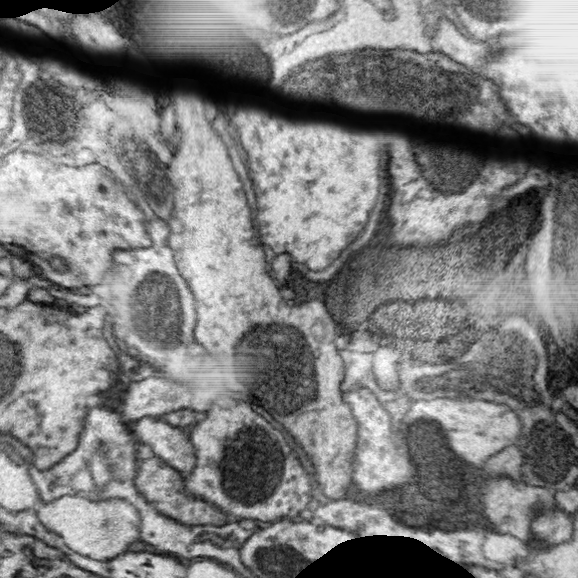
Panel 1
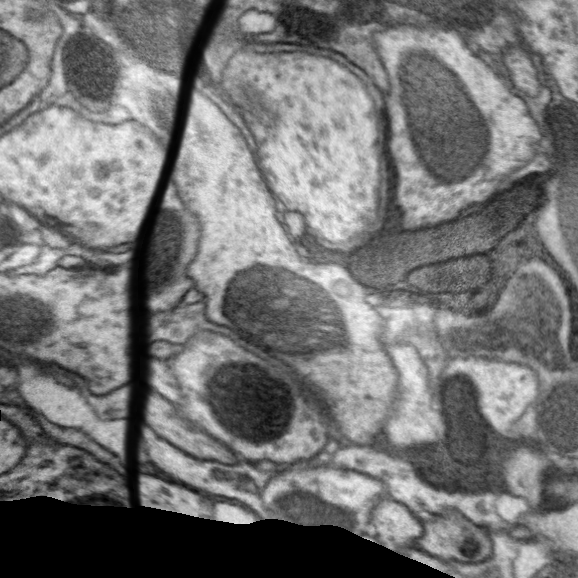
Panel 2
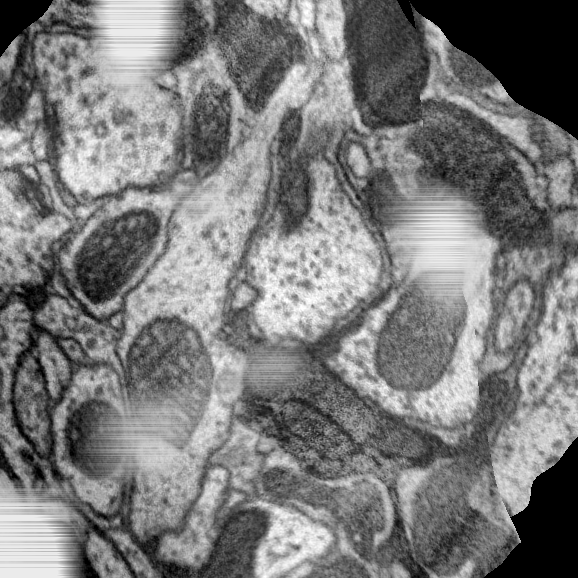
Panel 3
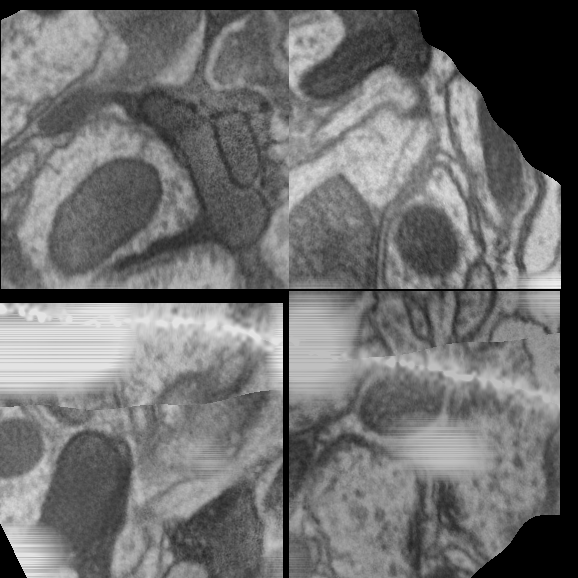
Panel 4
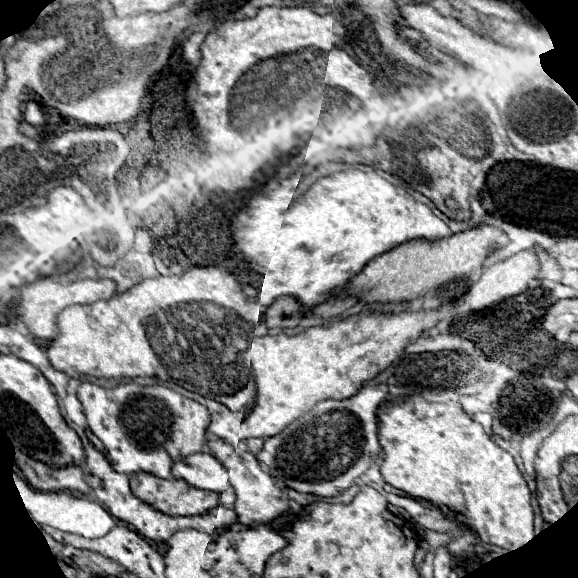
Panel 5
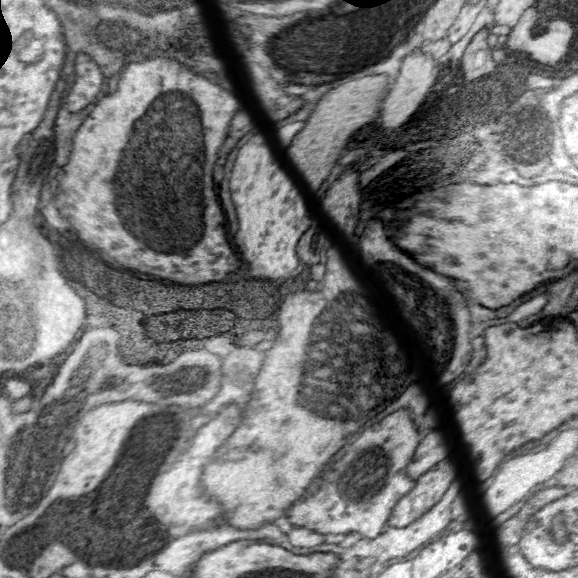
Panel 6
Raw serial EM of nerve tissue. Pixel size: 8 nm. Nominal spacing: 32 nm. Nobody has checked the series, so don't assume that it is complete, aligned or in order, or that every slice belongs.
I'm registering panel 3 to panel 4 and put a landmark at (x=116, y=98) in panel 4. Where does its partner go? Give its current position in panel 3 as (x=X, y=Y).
(x=456, y=452)

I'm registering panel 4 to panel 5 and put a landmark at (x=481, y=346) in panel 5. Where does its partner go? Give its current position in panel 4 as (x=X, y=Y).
(x=253, y=515)

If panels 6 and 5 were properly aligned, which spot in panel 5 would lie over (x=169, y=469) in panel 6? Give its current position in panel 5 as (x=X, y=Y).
(x=53, y=284)

